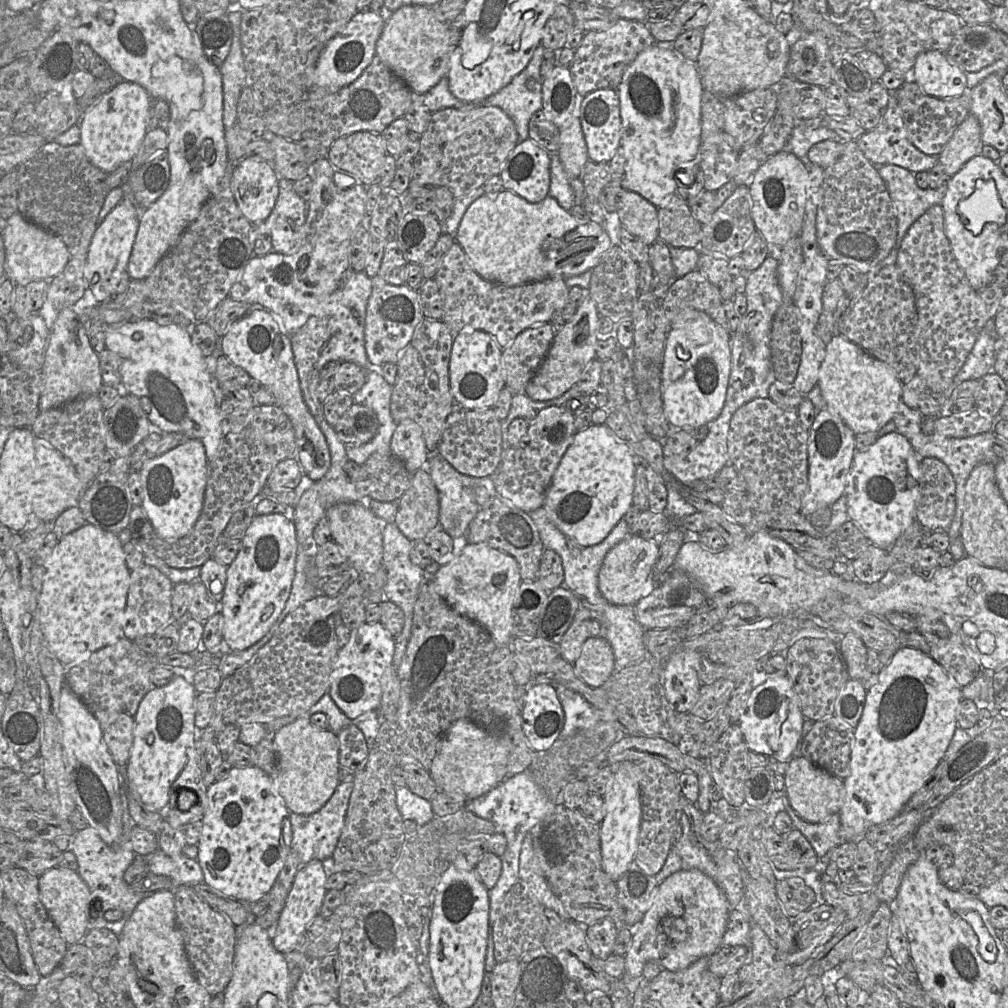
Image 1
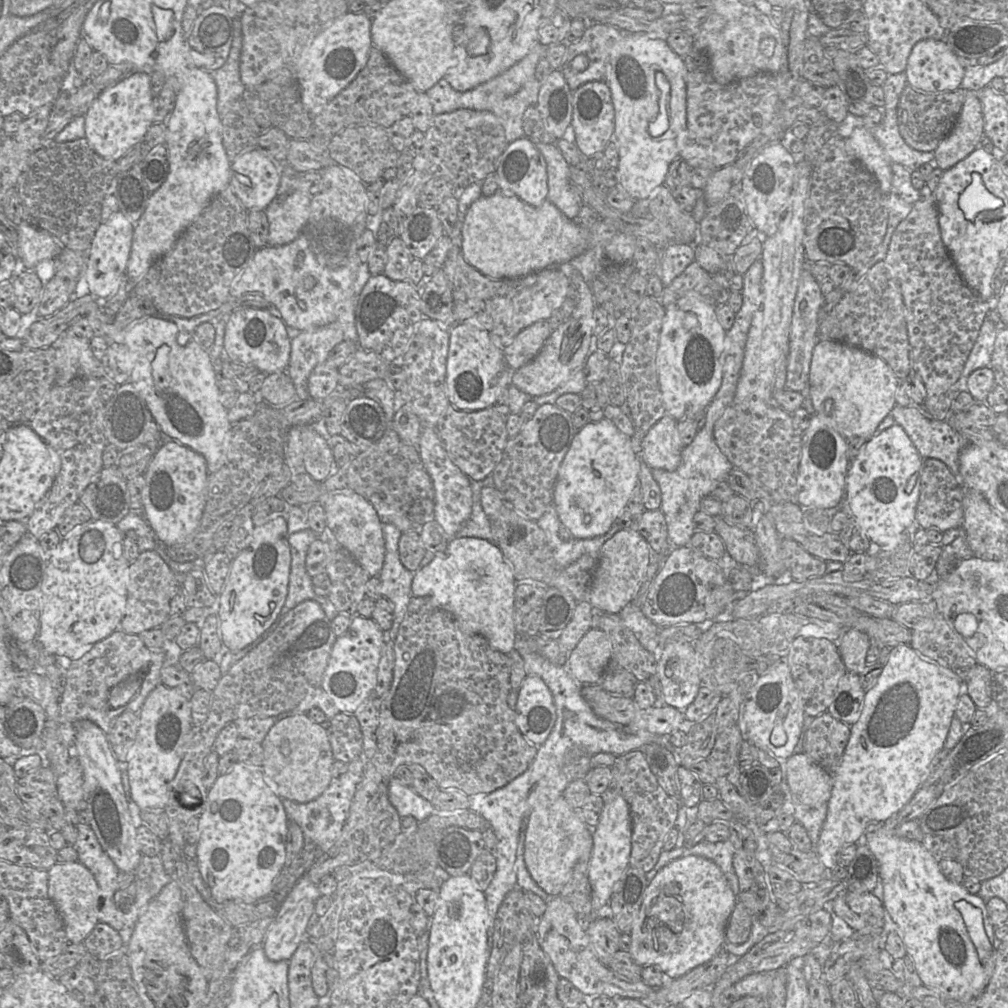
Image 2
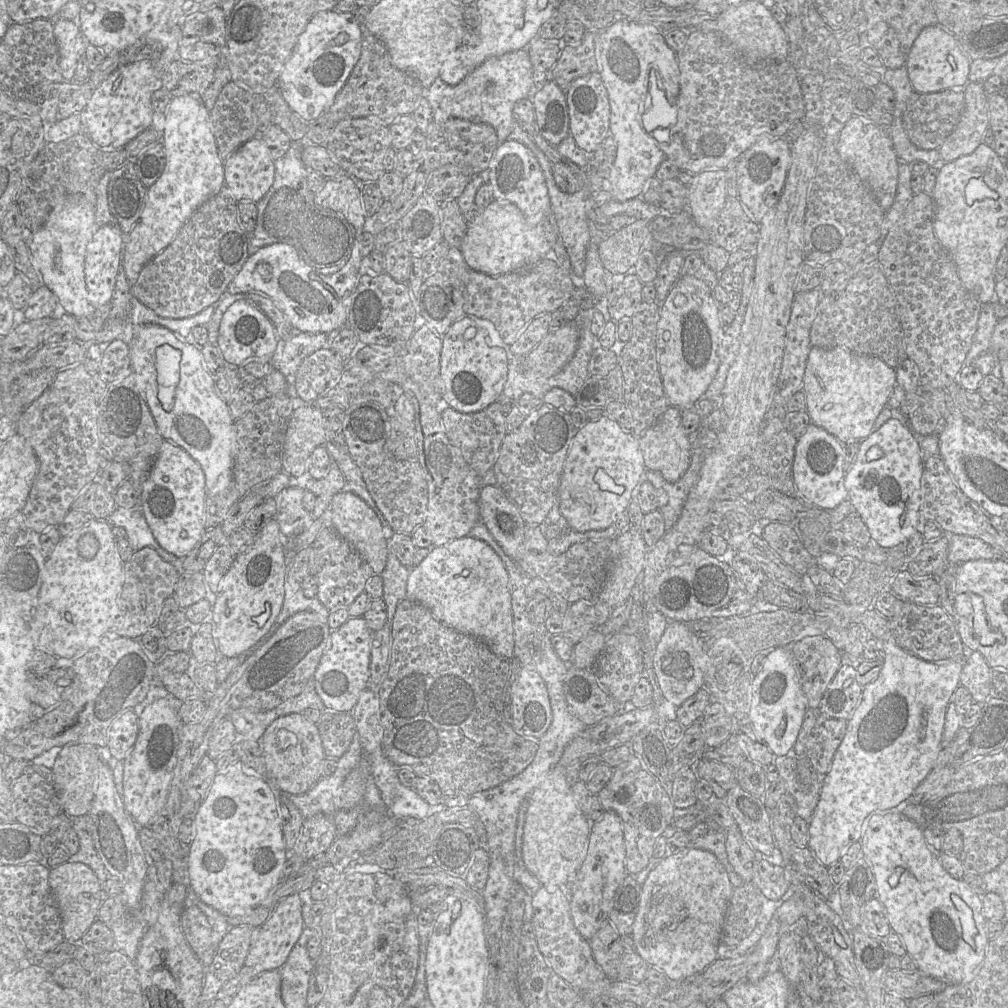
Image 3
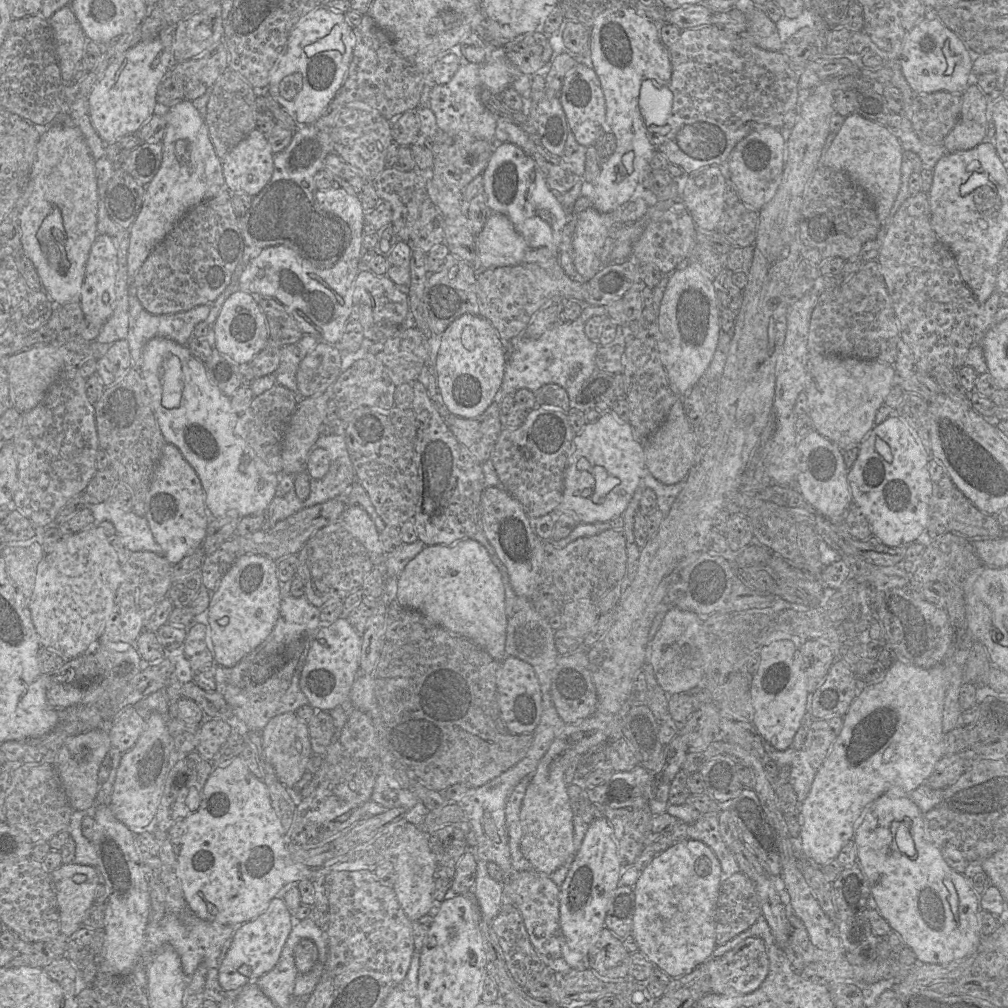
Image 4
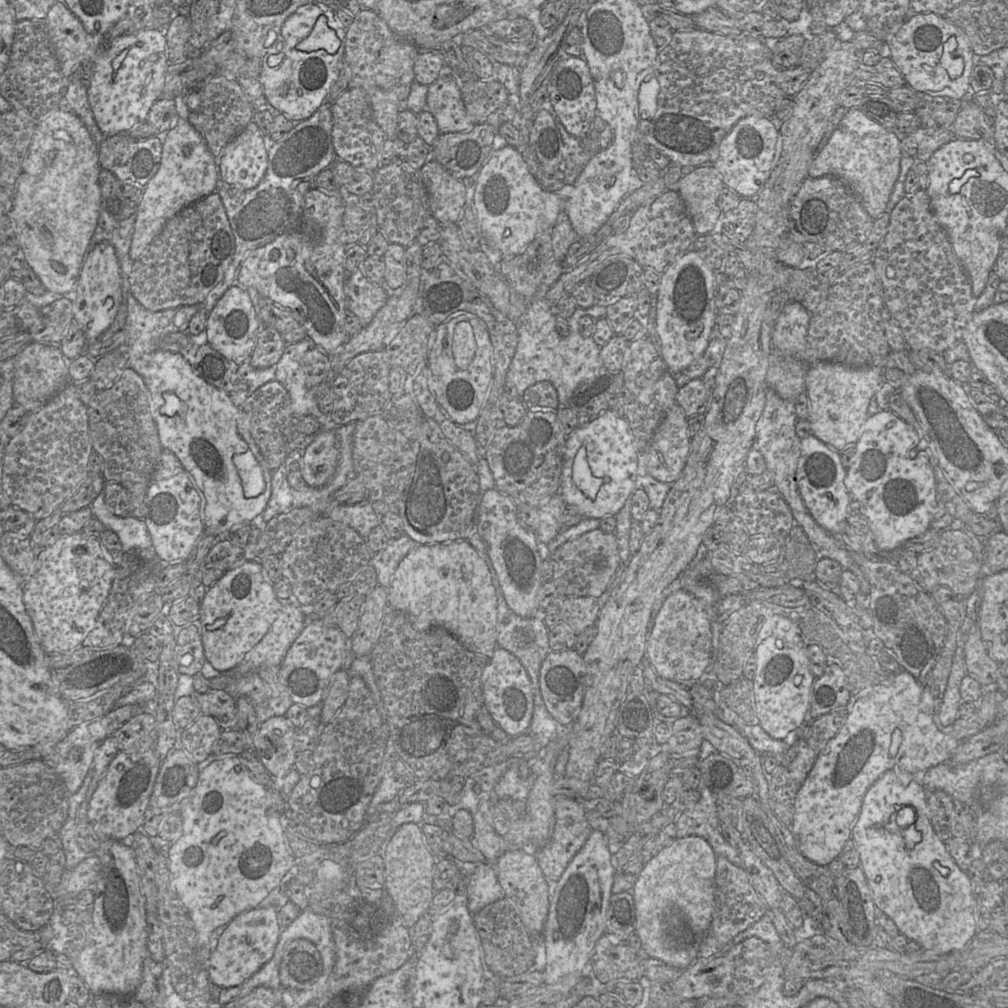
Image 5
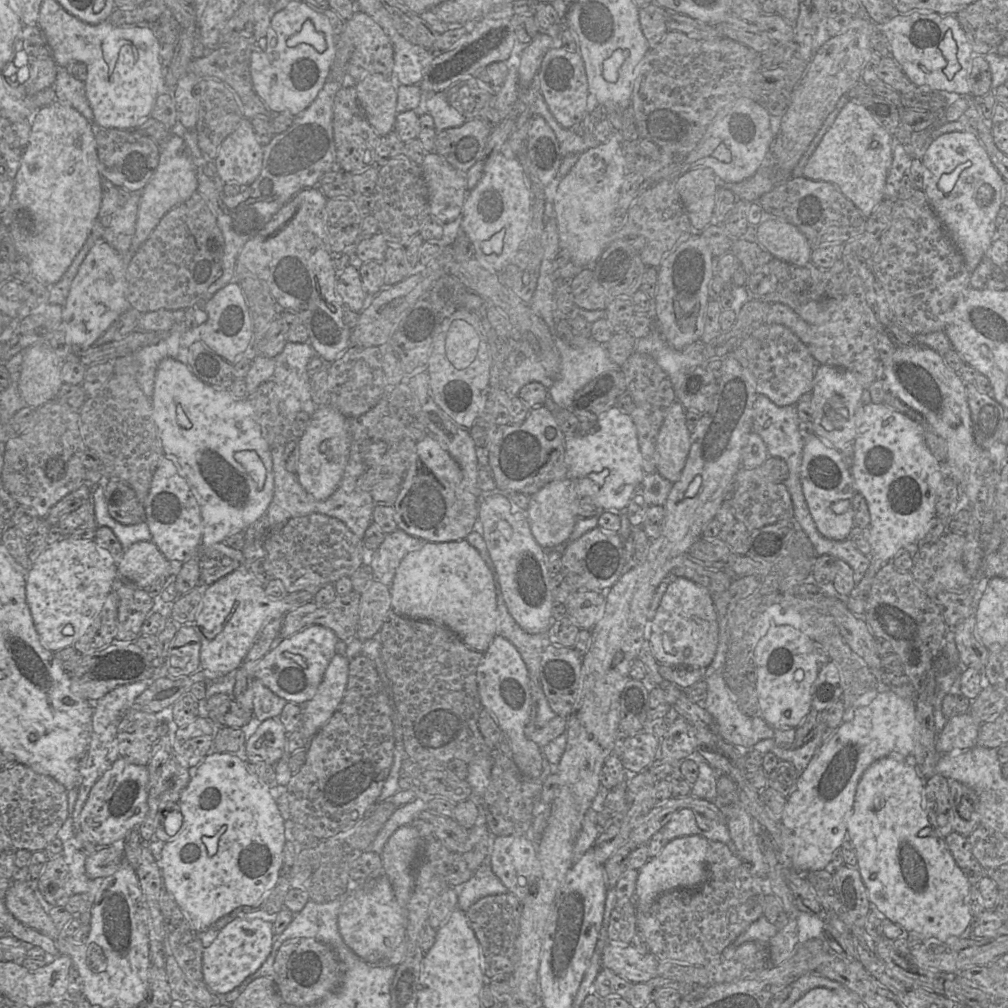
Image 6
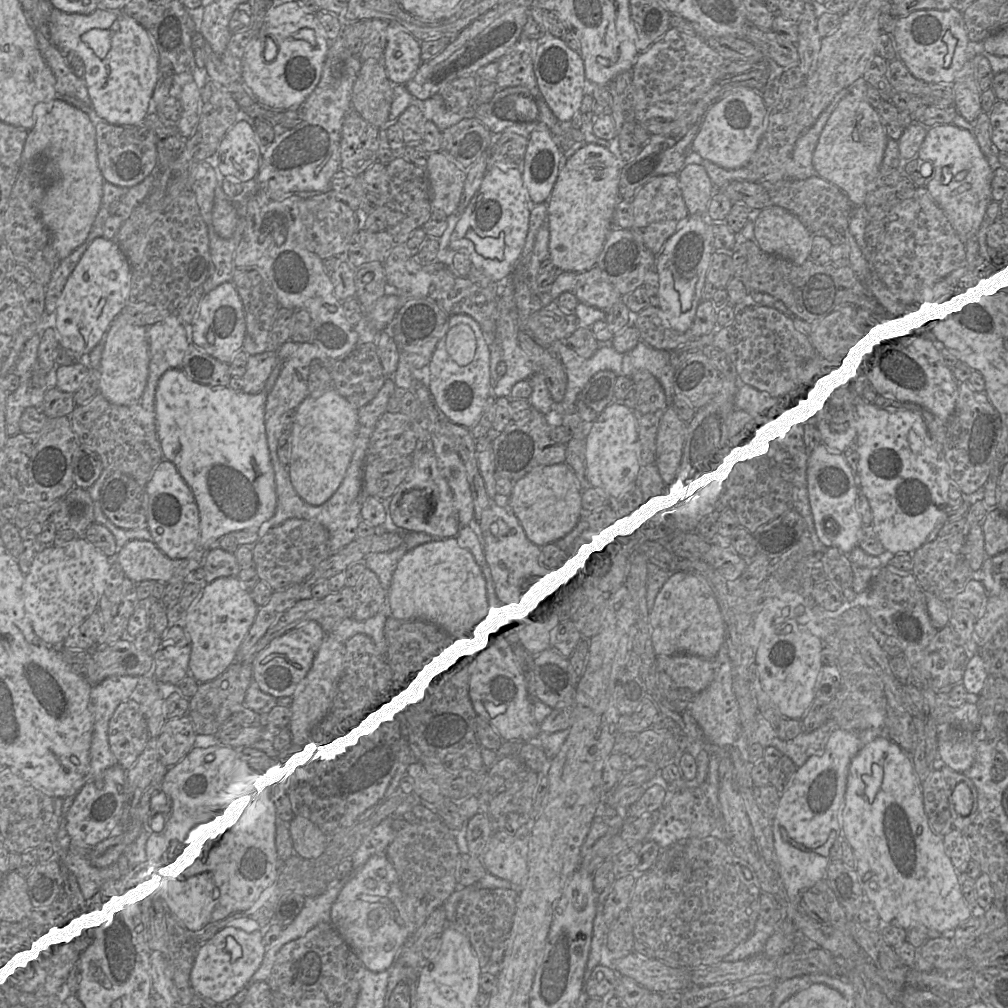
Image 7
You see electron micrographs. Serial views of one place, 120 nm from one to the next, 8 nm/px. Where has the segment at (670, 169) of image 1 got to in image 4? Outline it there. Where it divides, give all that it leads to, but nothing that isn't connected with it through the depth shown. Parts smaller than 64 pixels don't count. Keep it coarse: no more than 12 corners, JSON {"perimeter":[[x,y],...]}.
{"perimeter":[[611,7],[590,29],[613,154],[592,208],[626,204],[656,148],[642,82],[672,77],[659,24]]}

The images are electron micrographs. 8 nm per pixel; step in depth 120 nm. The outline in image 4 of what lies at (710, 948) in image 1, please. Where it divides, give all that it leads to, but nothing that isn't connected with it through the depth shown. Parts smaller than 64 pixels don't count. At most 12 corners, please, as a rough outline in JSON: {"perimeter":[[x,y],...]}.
{"perimeter":[[685,837],[634,886],[632,934],[671,979],[712,958],[723,872]]}

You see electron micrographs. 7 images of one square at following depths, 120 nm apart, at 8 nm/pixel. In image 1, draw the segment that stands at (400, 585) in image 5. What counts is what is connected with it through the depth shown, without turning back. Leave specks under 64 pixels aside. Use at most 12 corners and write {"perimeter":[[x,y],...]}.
{"perimeter":[[467,543],[428,581],[455,611],[510,645],[516,559]]}

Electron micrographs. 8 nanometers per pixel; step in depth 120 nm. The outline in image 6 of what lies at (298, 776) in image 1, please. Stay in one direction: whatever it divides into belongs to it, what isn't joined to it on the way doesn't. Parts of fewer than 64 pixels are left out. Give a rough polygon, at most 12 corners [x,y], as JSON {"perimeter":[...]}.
{"perimeter":[[278,718],[261,722],[245,749],[274,765],[286,756]]}

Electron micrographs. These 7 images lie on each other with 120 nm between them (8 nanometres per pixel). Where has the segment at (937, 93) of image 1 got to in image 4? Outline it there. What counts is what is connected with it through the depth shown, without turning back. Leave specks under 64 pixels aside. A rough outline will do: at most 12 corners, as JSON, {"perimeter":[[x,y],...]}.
{"perimeter":[[932,13],[898,61],[915,94],[962,96],[973,55]]}

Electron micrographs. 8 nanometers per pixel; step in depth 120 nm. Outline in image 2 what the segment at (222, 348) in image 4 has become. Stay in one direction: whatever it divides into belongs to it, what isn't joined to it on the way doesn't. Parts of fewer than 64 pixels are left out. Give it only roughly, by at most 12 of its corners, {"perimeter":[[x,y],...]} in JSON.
{"perimeter":[[239,308],[227,318],[224,354],[264,374],[286,371],[282,318]]}

